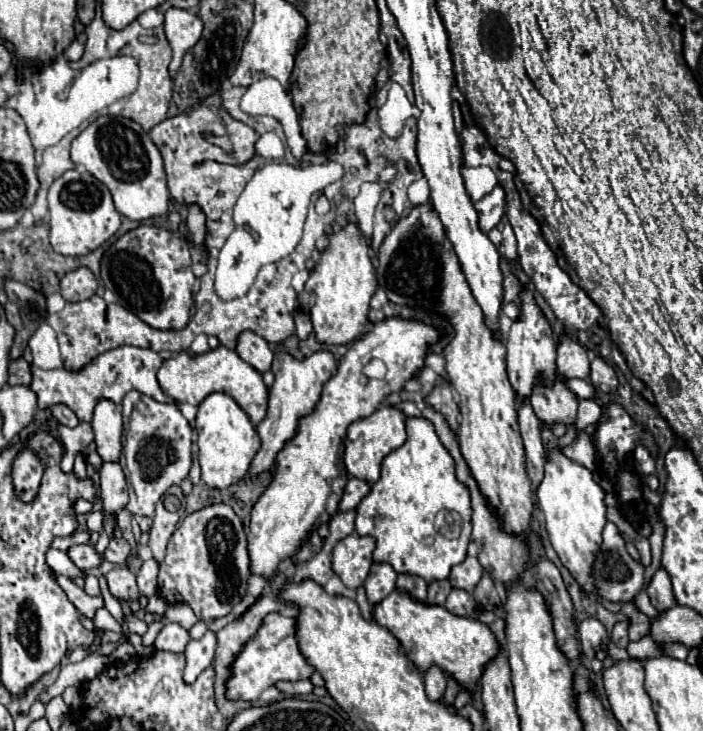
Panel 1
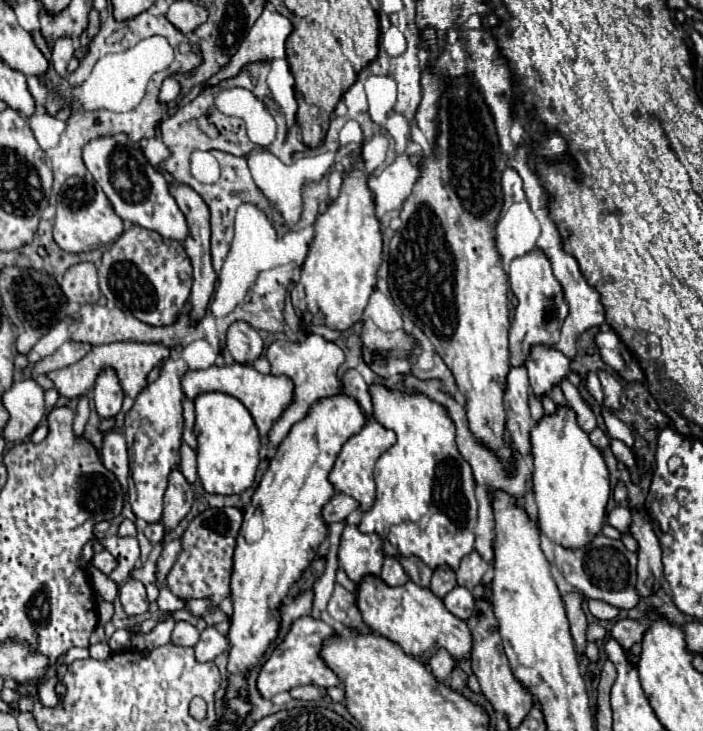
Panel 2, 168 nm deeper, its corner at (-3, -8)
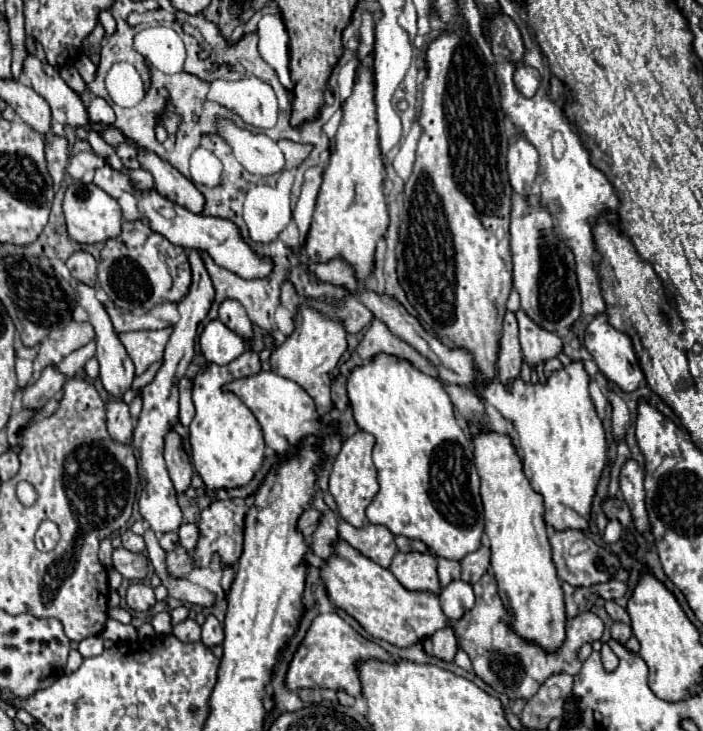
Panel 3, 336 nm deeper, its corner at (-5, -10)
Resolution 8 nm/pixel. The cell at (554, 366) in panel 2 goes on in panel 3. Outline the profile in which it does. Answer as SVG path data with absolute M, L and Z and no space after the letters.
M521 309L515 313L519 321L519 341L523 349L523 359L529 367L537 367L559 353L563 353L563 343L557 333L549 333L537 327Z

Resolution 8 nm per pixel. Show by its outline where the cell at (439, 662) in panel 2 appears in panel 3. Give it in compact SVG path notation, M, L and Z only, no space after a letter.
M447 627L447 629L441 629L437 631L433 637L433 655L441 661L453 661L455 653L457 653L457 641L455 641L455 635L453 635L453 629Z

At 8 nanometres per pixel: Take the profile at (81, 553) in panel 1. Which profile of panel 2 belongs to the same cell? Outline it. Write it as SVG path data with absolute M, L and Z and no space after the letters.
M103 549L101 553L95 553L95 557L93 557L93 565L97 567L97 569L101 569L103 573L111 573L115 567L117 567L117 559L107 551L107 549Z

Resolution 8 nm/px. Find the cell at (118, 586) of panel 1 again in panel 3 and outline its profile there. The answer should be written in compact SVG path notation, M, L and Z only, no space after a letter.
M131 583L129 589L127 589L127 605L133 609L133 611L139 611L139 613L145 613L149 611L157 601L155 601L155 595L153 595L153 589L143 585L143 583Z

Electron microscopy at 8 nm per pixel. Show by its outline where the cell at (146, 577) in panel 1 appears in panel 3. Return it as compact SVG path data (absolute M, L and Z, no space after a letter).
M181 525L179 529L179 547L183 547L187 553L195 547L197 543L197 537L199 537L199 529L197 525Z

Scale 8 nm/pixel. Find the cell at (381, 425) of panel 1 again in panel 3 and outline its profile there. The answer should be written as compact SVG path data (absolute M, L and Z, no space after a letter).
M357 431L349 439L345 439L339 455L333 461L333 471L329 475L329 491L331 491L333 499L337 501L339 513L353 527L363 527L365 525L365 509L379 491L377 471L375 471L375 465L371 461L373 445L375 445L375 437L367 431Z

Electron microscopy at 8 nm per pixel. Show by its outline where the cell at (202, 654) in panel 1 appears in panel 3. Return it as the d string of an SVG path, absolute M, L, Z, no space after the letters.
M209 615L205 625L203 625L201 641L203 641L205 647L215 647L215 645L223 643L223 627L221 627L221 623L213 615Z

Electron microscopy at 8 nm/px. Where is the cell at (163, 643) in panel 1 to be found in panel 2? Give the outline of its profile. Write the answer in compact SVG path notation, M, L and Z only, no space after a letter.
M177 621L175 629L173 629L173 635L171 635L171 641L173 641L175 645L193 647L193 645L199 641L199 631L197 631L197 627L191 625L191 623Z

